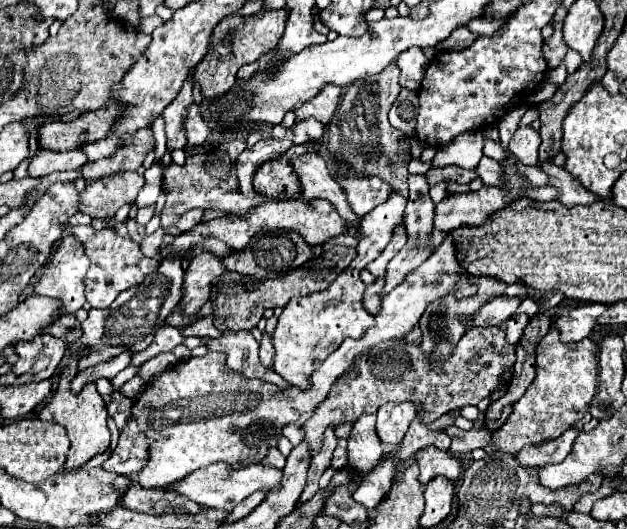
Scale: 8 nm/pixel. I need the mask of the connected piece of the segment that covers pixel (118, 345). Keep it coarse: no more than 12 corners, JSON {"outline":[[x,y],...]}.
{"outline":[[181,256],[165,258],[105,310],[91,308],[79,370],[141,352],[181,298]]}

